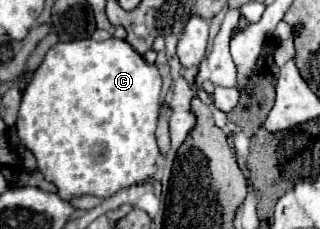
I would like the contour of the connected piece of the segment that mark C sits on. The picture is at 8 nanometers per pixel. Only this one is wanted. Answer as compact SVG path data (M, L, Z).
M81 39L81 41L69 41L69 43L57 43L47 51L47 57L35 71L33 79L27 83L19 107L19 117L17 117L17 133L25 147L33 151L37 159L37 169L43 173L47 181L51 181L57 187L57 193L63 201L69 201L73 197L81 195L93 195L93 197L111 197L113 193L129 187L129 185L141 185L141 183L155 183L155 175L159 171L159 159L163 157L157 141L155 141L155 127L157 127L157 117L161 109L161 75L155 65L149 65L127 41L123 39L107 39L107 41L93 41L93 39Z

